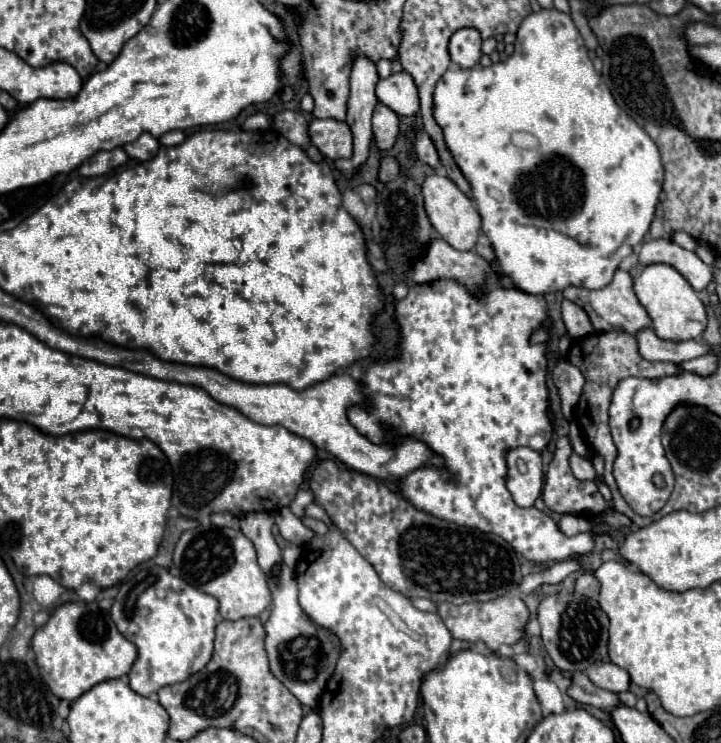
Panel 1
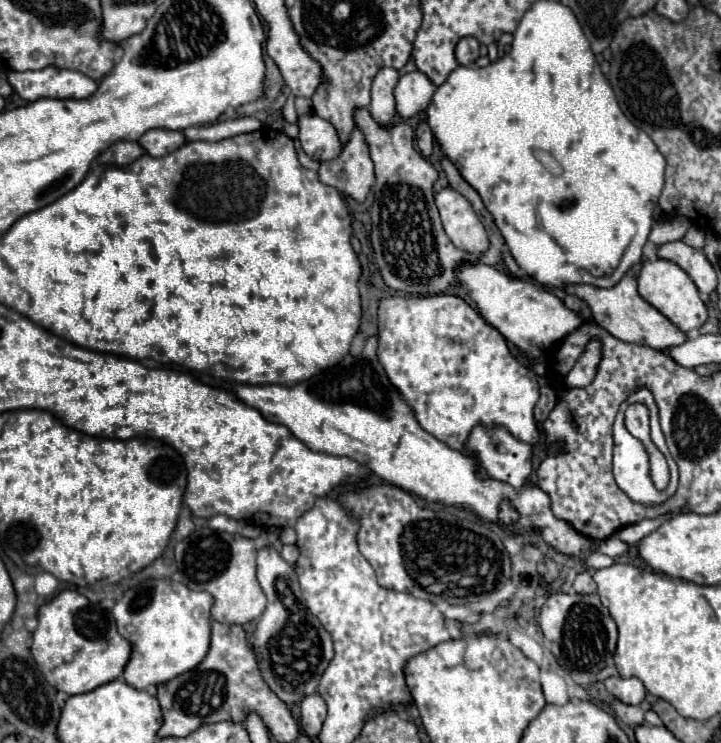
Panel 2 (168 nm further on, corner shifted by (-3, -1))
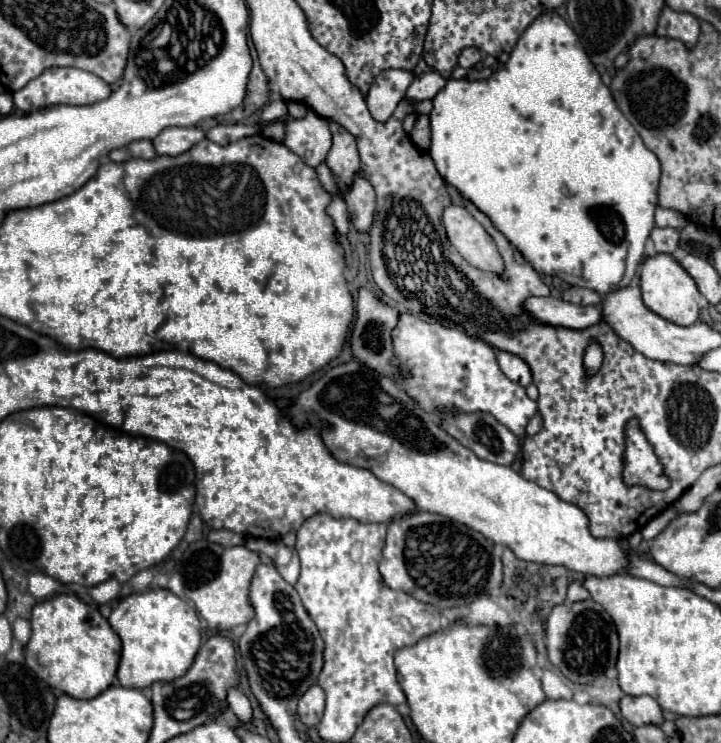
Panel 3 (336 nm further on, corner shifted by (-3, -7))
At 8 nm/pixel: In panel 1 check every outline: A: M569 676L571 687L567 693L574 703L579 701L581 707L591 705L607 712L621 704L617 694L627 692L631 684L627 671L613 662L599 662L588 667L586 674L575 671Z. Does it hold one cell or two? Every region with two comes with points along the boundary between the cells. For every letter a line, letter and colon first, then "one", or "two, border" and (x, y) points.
A: two, border (586, 674), (597, 686), (616, 694)

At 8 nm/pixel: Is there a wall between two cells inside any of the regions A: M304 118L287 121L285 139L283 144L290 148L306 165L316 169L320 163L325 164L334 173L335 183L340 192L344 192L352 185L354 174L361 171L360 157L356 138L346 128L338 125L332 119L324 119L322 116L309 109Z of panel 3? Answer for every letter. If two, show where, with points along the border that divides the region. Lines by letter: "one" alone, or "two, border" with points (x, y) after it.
A: two, border (327, 119), (332, 143), (325, 156), (325, 161)

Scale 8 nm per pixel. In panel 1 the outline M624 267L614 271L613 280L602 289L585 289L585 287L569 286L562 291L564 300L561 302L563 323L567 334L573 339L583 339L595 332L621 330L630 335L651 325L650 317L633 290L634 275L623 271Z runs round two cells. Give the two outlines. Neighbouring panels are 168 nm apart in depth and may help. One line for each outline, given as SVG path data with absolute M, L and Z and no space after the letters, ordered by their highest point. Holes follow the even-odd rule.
M624 267L614 271L613 280L602 289L585 289L585 287L569 286L562 291L563 298L579 305L587 312L589 320L593 324L596 332L608 332L611 330L621 330L630 335L636 335L637 331L651 325L650 317L633 290L634 275L629 275L623 271Z
M564 299L561 302L563 323L567 328L567 334L573 339L583 339L588 335L595 333L595 328L587 316L587 312L579 305L575 305L571 301Z

